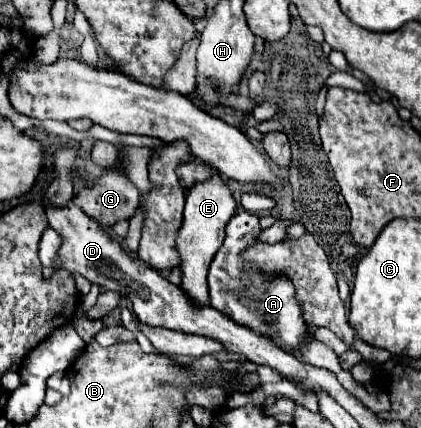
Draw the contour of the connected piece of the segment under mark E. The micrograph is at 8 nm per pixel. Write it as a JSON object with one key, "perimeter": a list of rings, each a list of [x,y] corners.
{"perimeter":[[[211,168],[211,170],[213,170],[213,174],[211,174],[209,180],[195,182],[187,190],[183,226],[181,226],[179,236],[177,236],[177,250],[181,254],[181,270],[183,270],[181,288],[197,304],[207,304],[209,302],[207,280],[205,280],[207,270],[209,270],[209,264],[211,264],[213,256],[217,254],[217,250],[221,248],[221,244],[225,240],[225,226],[227,226],[227,222],[233,218],[233,214],[237,210],[237,202],[235,202],[233,194],[231,194],[227,182],[221,178],[221,174],[215,168]]]}

